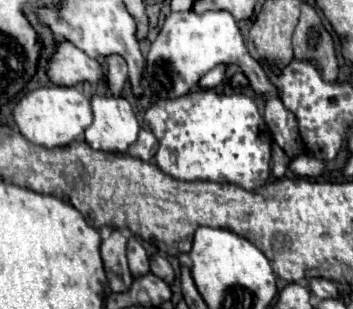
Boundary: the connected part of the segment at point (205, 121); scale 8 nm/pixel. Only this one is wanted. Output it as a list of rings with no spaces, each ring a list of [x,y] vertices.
[[[192,90],[178,100],[160,100],[146,110],[144,122],[150,126],[158,138],[158,152],[154,156],[158,168],[178,180],[210,180],[210,182],[230,182],[246,190],[256,190],[264,186],[270,178],[270,158],[272,158],[272,136],[260,114],[256,102],[246,94],[218,94],[214,90]]]

